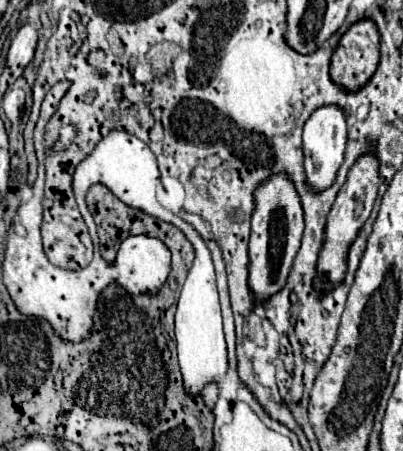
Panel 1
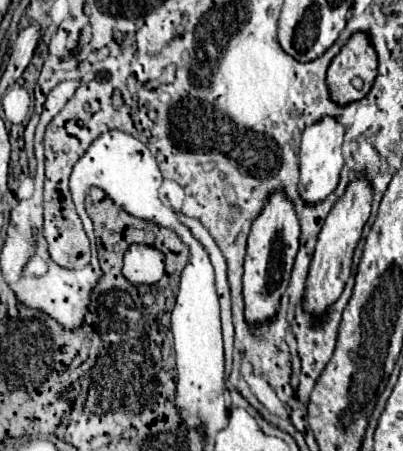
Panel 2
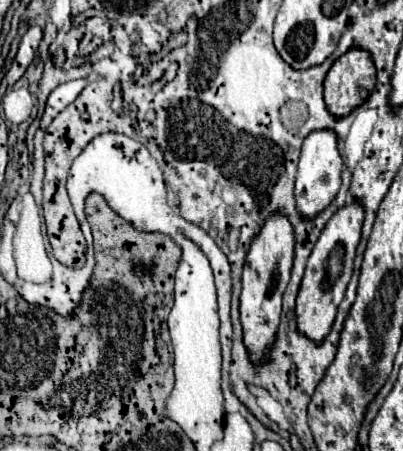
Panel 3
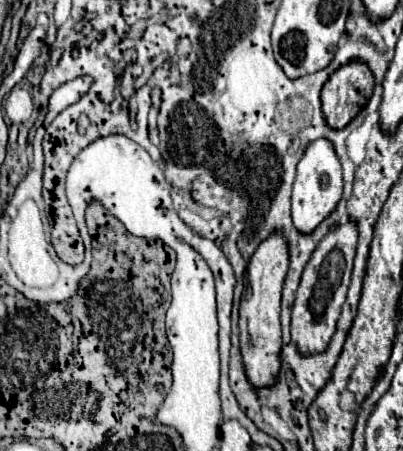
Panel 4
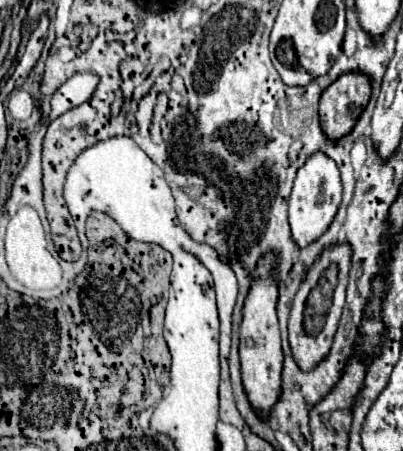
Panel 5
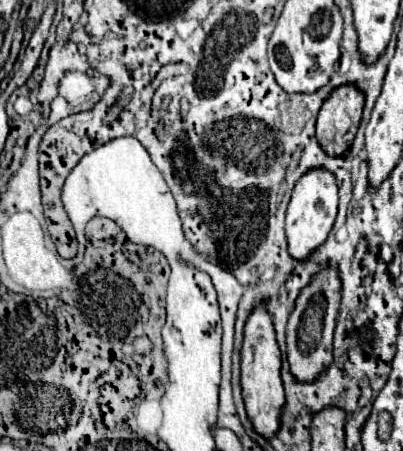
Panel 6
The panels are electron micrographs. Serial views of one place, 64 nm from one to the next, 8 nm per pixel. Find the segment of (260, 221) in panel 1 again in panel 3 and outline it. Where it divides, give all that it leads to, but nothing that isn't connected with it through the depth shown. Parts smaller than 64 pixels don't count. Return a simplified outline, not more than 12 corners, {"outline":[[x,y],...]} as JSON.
{"outline":[[284,214],[254,236],[240,320],[252,362],[280,324],[296,236]]}

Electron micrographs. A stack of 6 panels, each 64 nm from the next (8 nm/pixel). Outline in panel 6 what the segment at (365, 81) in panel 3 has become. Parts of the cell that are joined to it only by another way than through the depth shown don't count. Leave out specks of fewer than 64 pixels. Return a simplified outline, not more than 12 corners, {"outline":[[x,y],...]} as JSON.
{"outline":[[354,84],[324,100],[316,136],[328,154],[344,154],[362,118]]}

